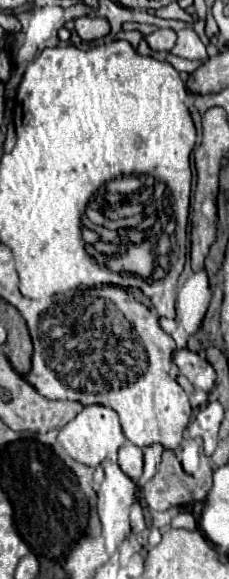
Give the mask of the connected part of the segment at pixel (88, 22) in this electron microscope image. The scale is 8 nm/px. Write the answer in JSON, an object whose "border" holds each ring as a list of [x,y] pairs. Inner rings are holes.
{"border":[[[78,17],[74,23],[76,23],[76,33],[84,41],[92,41],[92,39],[104,37],[110,31],[108,21],[102,19],[102,17]]]}

